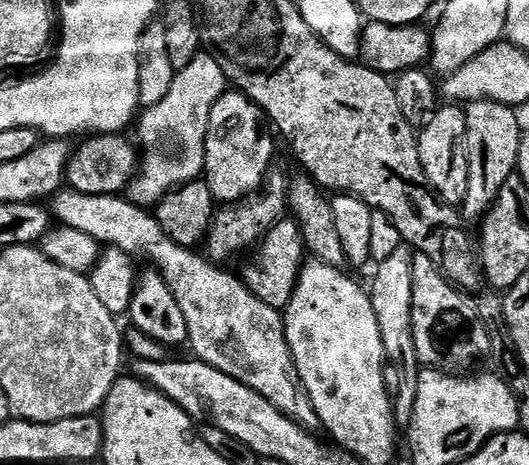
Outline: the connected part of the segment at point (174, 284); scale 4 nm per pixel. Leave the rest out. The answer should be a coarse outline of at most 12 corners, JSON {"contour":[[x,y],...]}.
{"contour":[[62,188],[59,225],[149,258],[199,361],[307,430],[281,311],[118,194]]}

